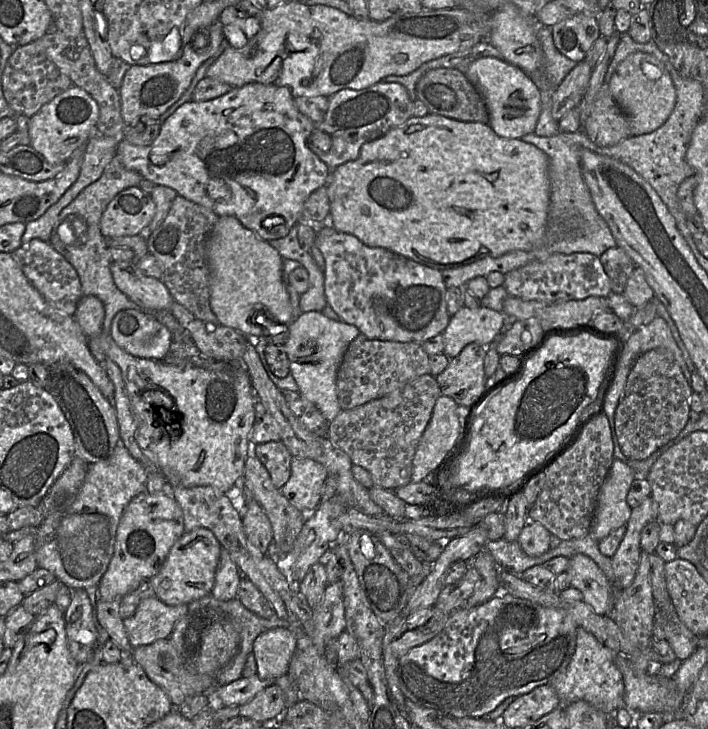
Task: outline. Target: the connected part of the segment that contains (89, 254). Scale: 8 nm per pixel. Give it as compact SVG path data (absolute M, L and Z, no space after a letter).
M118 162L108 165L101 177L86 187L68 206L60 213L56 220L49 243L59 252L77 271L83 297L95 296L99 298L105 309L102 332L95 337L88 338L88 347L97 362L103 365L106 360L107 336L110 335L111 322L121 310L133 309L145 313L142 308L124 294L114 283L110 265L113 261L105 237L101 233L100 221L110 201L121 191L137 187L143 177L136 171L124 168Z

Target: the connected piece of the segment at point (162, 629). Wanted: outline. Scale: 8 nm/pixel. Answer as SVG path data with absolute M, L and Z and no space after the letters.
M157 596L143 600L135 613L123 620L134 648L169 638L177 622L188 612L188 604L167 605Z

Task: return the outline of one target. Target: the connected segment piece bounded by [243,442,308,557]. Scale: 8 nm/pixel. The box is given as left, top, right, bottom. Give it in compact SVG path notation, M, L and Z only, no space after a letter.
M249 442L248 457L245 461L243 476L245 487L250 493L250 497L261 505L269 518L273 530L273 542L278 552L278 557L285 556L293 549L294 543L305 524L306 515L308 513L303 513L296 509L296 507L281 493L280 489L274 486L269 472L254 454L255 445L257 444Z

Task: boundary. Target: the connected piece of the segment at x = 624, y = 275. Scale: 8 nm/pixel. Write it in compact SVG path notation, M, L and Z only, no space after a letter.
M619 246L606 250L600 256L600 260L610 279L612 292L623 294L627 281L636 267L633 260Z

